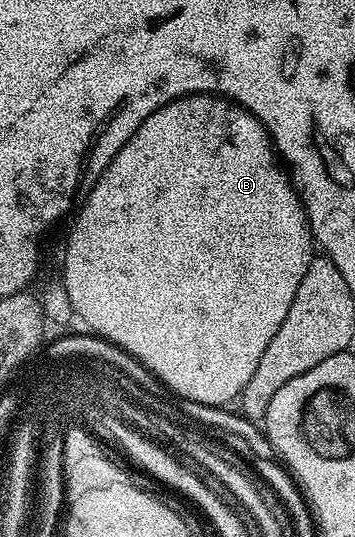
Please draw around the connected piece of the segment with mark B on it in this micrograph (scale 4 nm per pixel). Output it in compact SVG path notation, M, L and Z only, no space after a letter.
M183 95L181 99L172 99L150 113L130 141L118 149L102 177L98 177L92 186L92 192L80 204L71 223L72 232L68 235L68 248L64 251L62 286L70 297L75 318L81 319L89 332L116 344L143 363L151 374L153 371L160 375L161 381L182 398L211 407L231 404L239 397L242 385L246 385L254 369L258 369L258 361L262 353L266 353L266 345L270 345L274 333L278 333L294 301L294 293L298 293L298 285L302 285L302 277L306 277L306 269L314 258L314 240L308 228L304 202L276 154L268 130L246 108L235 106L231 99L219 95Z

